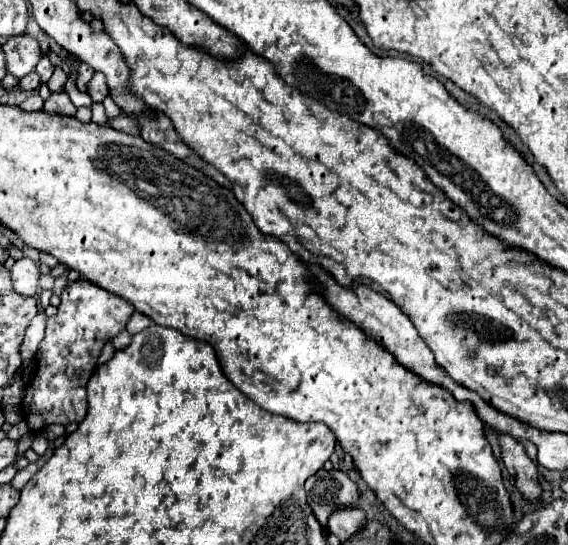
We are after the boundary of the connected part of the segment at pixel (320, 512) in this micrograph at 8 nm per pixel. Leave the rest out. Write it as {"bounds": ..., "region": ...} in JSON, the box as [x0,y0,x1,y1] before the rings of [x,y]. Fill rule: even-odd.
{"bounds":[305,470,357,528],"region":[[[319,470],[305,482],[307,500],[313,508],[315,518],[323,528],[327,528],[327,520],[331,512],[339,506],[357,506],[357,486],[349,480],[345,472]]]}

